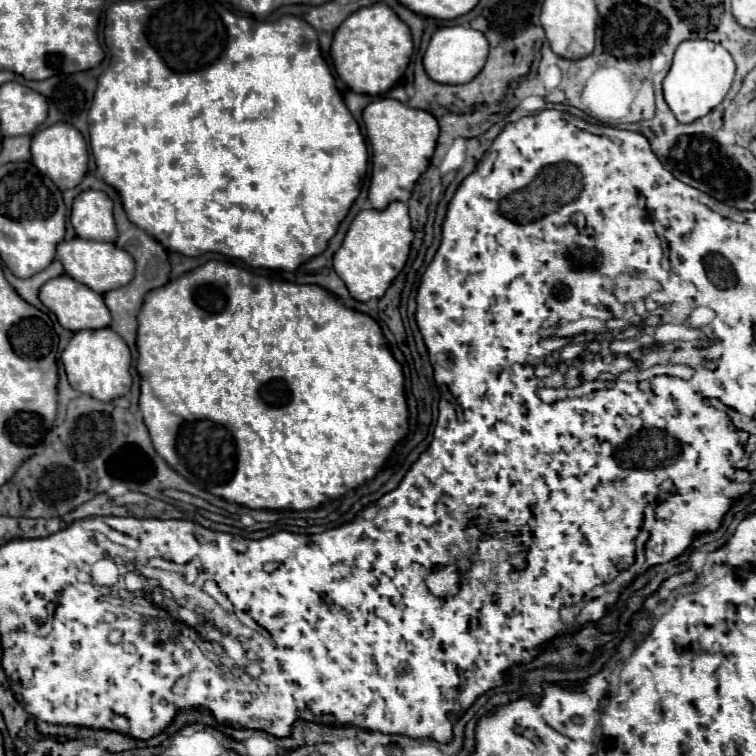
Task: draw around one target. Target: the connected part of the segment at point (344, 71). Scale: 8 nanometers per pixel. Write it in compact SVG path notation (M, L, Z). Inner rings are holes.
M375 3L351 13L335 31L331 43L331 59L337 75L351 91L365 95L385 95L405 73L411 53L413 41L409 27L405 27L385 3Z

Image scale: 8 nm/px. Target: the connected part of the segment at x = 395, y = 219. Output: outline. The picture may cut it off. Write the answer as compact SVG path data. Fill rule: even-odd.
M393 201L381 211L377 209L359 211L341 247L333 255L333 269L345 281L349 293L357 301L381 299L381 295L387 291L397 273L405 267L411 241L413 241L413 231L405 203Z

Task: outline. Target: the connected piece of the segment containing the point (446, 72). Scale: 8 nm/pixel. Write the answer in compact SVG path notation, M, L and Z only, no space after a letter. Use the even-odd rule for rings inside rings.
M461 25L441 27L433 33L427 45L427 51L423 55L423 67L435 83L443 83L443 85L469 83L483 69L487 61L487 53L489 53L489 43L485 35L481 35L479 31Z

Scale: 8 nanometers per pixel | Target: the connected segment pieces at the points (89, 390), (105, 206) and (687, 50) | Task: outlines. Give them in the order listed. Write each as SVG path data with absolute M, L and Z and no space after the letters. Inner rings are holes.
M109 327L95 331L77 331L61 355L69 385L85 395L91 395L99 401L113 401L123 397L131 389L131 353L127 343Z
M81 191L71 207L71 225L81 239L115 241L113 201L103 191Z
M689 39L683 41L673 57L673 65L663 79L663 95L673 111L673 115L681 123L691 123L711 109L715 109L727 95L735 75L735 63L729 51L725 51L719 43L705 41L705 39Z

